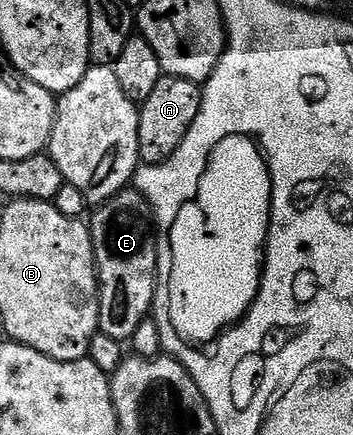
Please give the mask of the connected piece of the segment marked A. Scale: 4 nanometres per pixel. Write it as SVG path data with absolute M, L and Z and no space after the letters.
M171 76L158 80L154 92L150 92L150 96L146 96L146 100L139 107L138 148L141 163L156 166L180 147L186 132L190 132L190 124L194 124L202 108L203 99L201 87L190 80Z

